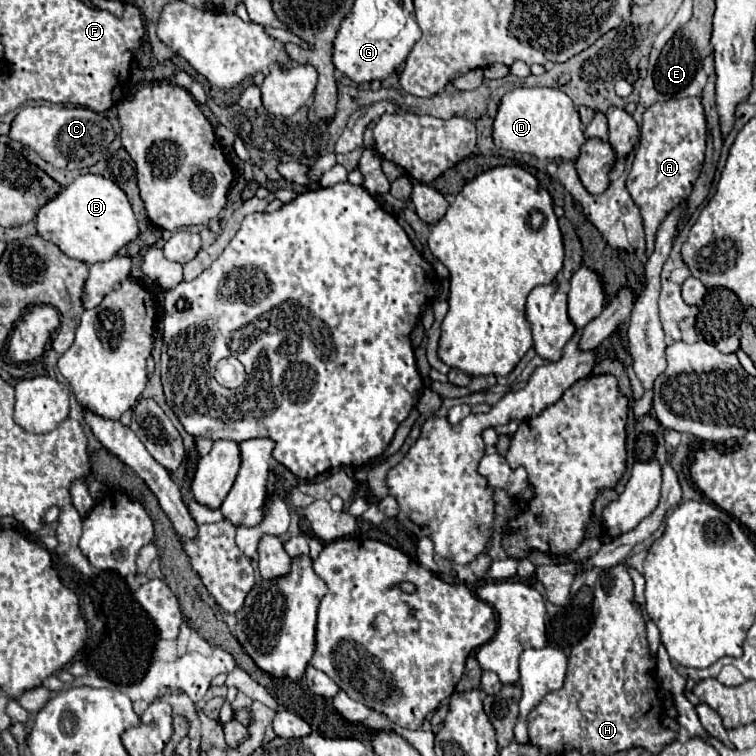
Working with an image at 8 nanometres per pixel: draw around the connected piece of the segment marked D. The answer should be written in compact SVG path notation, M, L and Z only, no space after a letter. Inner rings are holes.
M515 88L499 100L497 116L493 120L493 142L497 148L511 152L523 152L537 158L565 158L577 160L581 146L585 144L581 132L581 120L571 98L555 88Z

